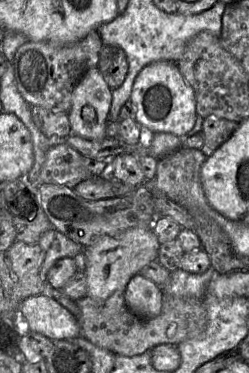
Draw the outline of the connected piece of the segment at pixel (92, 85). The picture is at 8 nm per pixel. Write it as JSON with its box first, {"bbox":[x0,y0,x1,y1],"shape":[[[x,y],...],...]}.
{"bbox":[68,68,112,140],"shape":[[[99,68],[89,69],[72,92],[72,105],[68,112],[71,134],[90,140],[105,139],[111,101],[112,89],[104,80]]]}

